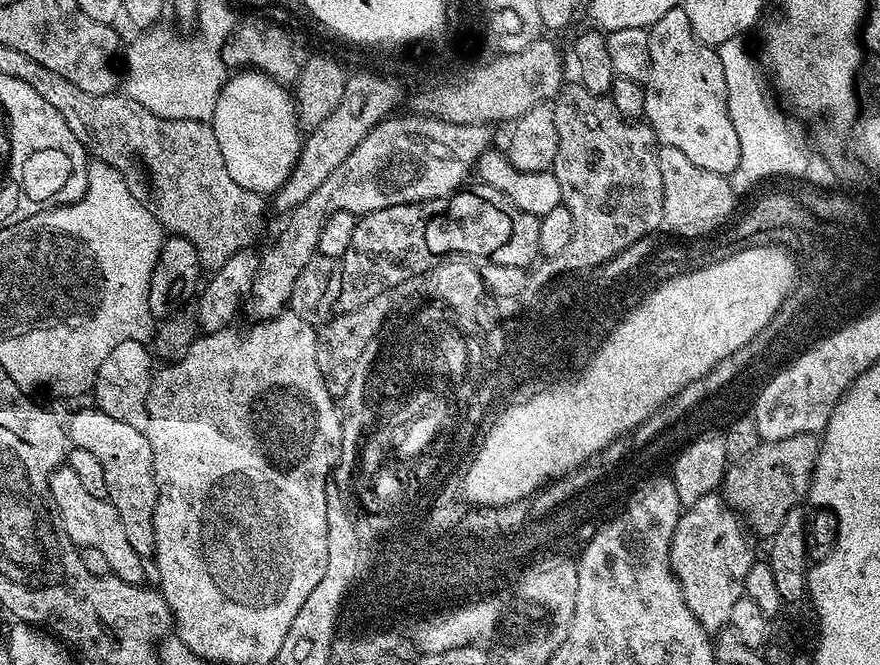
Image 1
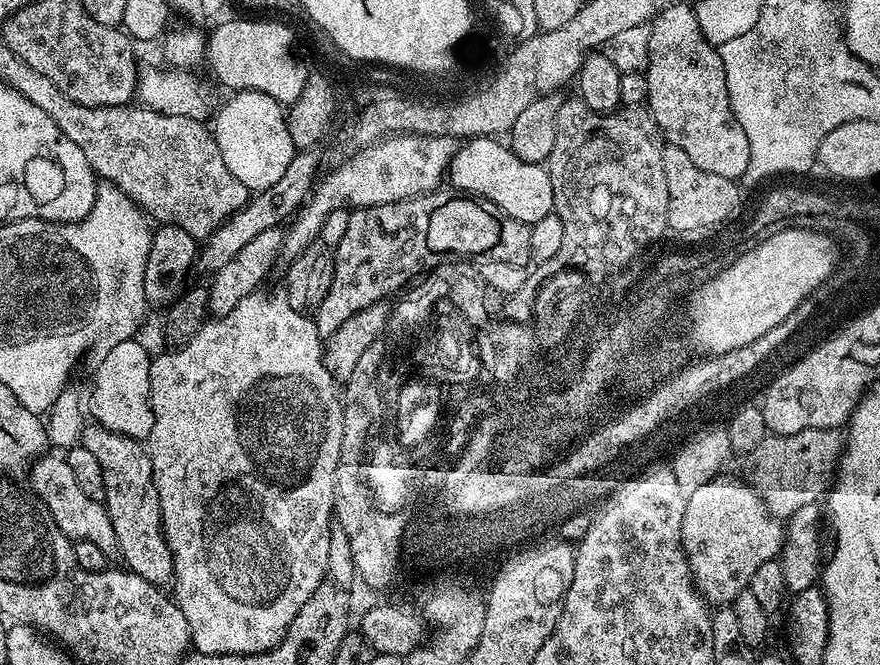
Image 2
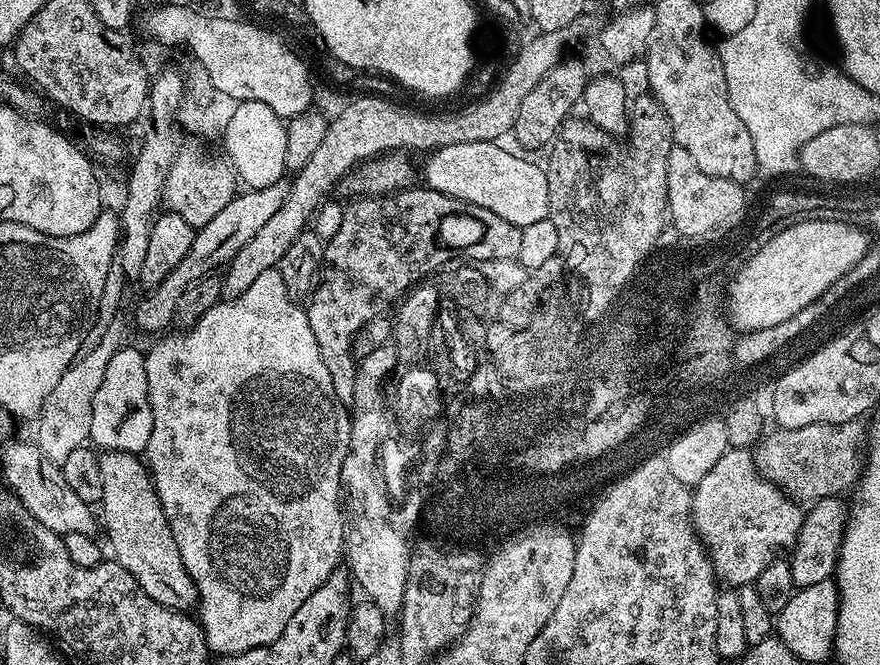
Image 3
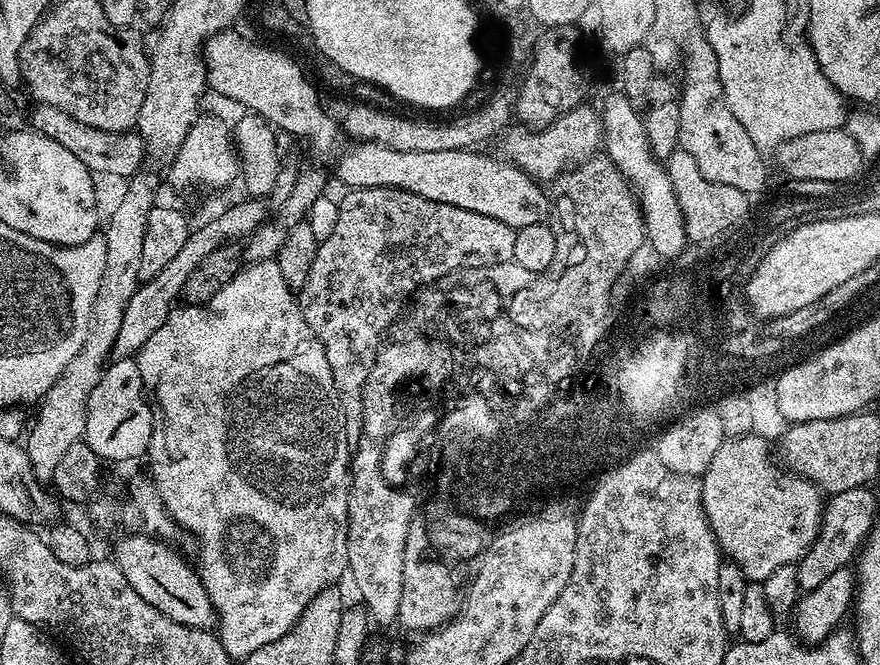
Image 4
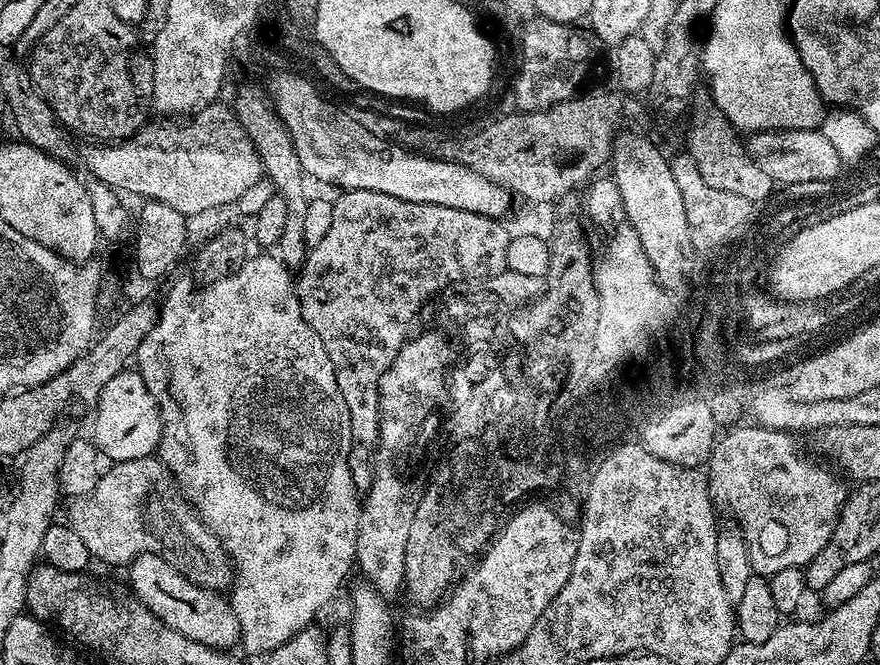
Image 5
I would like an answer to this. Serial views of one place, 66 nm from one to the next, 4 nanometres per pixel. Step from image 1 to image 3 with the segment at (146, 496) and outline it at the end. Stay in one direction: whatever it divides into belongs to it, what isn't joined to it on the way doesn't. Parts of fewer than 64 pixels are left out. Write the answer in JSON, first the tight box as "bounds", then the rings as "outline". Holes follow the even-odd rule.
{"bounds":[98,450,198,613],"outline":[[[104,450],[99,453],[99,457],[98,470],[102,474],[102,498],[98,508],[102,513],[103,531],[104,528],[108,531],[108,544],[116,555],[113,556],[115,563],[119,564],[127,575],[132,576],[141,590],[150,598],[154,598],[154,602],[175,612],[191,613],[198,604],[196,587],[186,566],[182,566],[182,554],[178,554],[178,542],[174,542],[174,534],[166,522],[164,507],[156,493],[151,471],[139,455],[130,452]]]}

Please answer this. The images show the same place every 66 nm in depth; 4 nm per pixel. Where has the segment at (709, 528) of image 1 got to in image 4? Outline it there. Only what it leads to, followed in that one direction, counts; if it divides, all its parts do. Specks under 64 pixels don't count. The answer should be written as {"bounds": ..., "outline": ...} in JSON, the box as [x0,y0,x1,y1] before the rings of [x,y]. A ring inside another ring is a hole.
{"bounds":[700,434,825,582],"outline":[[[759,434],[728,439],[714,454],[714,462],[704,471],[700,480],[704,516],[720,551],[729,561],[741,568],[748,582],[763,582],[778,570],[778,566],[796,564],[815,542],[824,513],[825,497],[815,480],[805,480],[787,467],[772,461],[772,452]]]}

